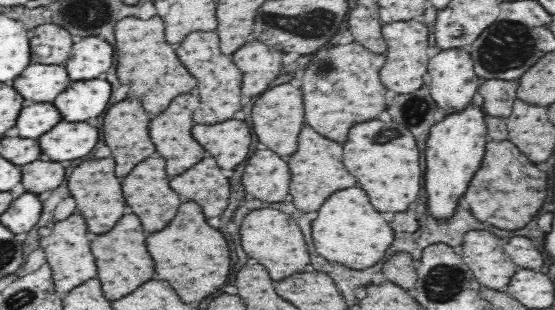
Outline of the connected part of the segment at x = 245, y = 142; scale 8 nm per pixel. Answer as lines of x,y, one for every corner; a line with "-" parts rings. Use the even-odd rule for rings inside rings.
224,121
218,125
194,125
192,135
212,153
222,169
234,169
248,159
252,145
252,131
244,121

